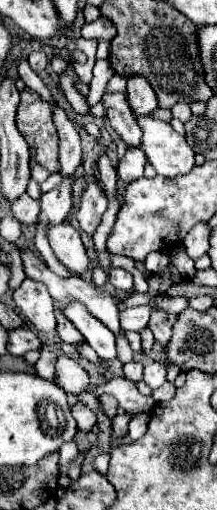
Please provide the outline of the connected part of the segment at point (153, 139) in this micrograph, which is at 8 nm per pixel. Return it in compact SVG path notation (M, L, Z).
M141 116L139 124L143 130L141 150L157 174L177 178L191 172L195 166L195 152L183 136L169 124L151 116Z

